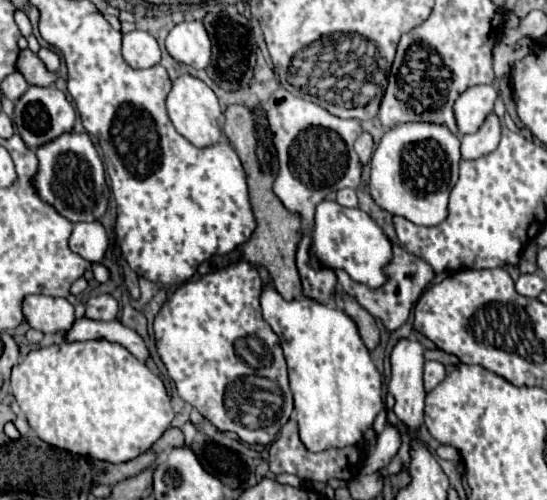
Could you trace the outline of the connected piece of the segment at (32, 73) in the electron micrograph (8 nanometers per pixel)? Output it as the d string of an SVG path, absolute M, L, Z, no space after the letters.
M29 48L21 50L17 60L17 70L25 76L29 84L35 84L35 86L53 86L57 80L57 74L47 70L47 66L39 60L39 56L33 54Z

